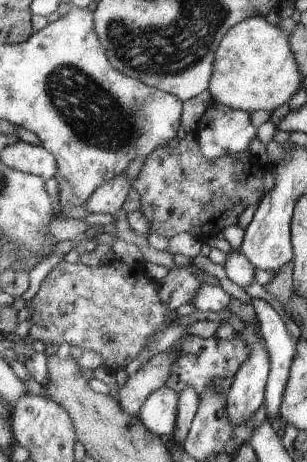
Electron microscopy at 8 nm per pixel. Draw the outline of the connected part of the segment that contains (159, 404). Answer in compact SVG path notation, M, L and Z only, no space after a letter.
M161 387L147 397L139 411L139 419L155 435L170 438L175 431L179 393L169 387Z

